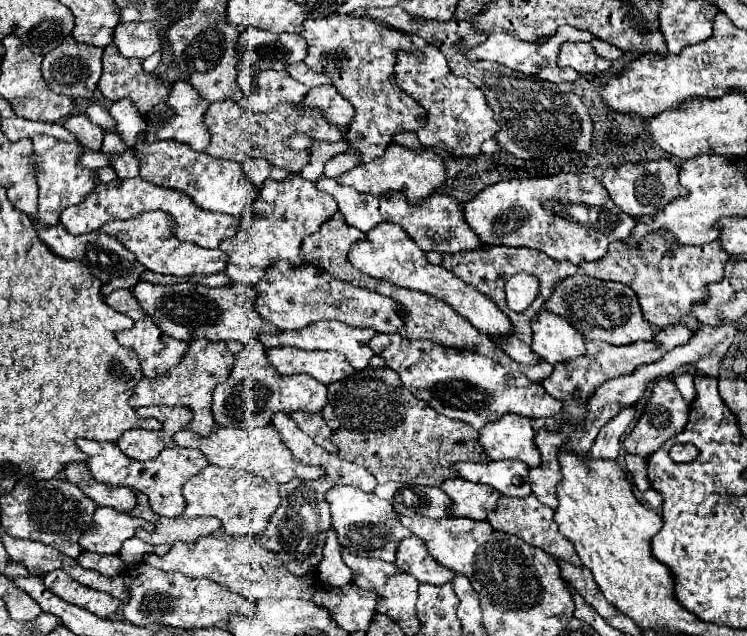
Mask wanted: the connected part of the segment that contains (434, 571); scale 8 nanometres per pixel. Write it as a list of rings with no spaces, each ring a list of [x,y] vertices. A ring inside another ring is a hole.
[[[416,537],[404,539],[400,543],[396,567],[414,575],[418,581],[430,583],[430,585],[444,585],[456,577],[456,571],[438,563],[430,555],[428,547],[424,547],[422,539],[416,539]]]

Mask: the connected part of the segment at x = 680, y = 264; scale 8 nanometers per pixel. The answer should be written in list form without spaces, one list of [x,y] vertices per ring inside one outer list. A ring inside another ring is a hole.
[[[652,231],[636,247],[628,247],[624,241],[610,243],[608,253],[600,261],[582,263],[582,271],[590,277],[604,281],[620,281],[634,289],[642,305],[644,319],[660,329],[672,325],[686,325],[690,331],[698,331],[700,323],[690,315],[692,305],[708,299],[708,285],[718,283],[724,277],[724,263],[730,255],[720,247],[720,241],[708,245],[680,245],[672,233]]]

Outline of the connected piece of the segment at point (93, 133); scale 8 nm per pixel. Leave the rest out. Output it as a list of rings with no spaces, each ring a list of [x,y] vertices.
[[[82,113],[70,115],[64,121],[64,127],[76,135],[76,139],[82,143],[82,147],[86,147],[88,151],[100,151],[104,131],[100,127],[96,127],[86,115],[82,115]]]

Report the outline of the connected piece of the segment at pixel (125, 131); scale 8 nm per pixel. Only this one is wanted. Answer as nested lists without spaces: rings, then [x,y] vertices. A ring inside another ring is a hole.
[[[122,99],[122,101],[116,101],[110,109],[110,115],[112,119],[118,123],[118,133],[122,137],[122,141],[132,148],[132,145],[136,143],[136,137],[138,133],[142,133],[146,129],[146,123],[144,119],[138,115],[136,107],[130,103],[130,99]]]

